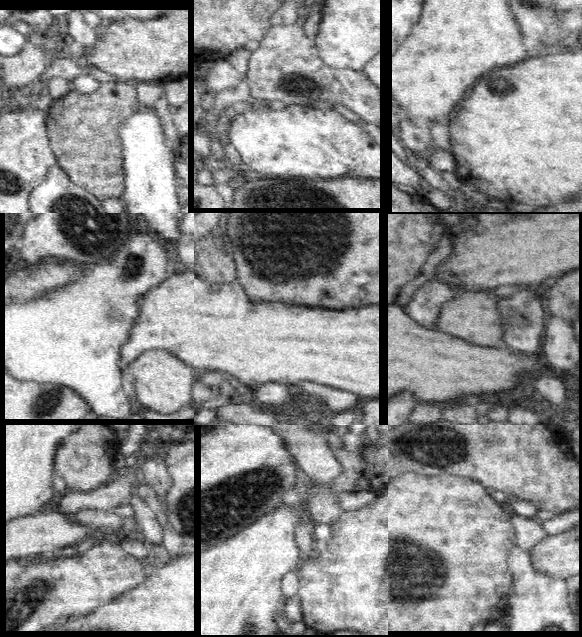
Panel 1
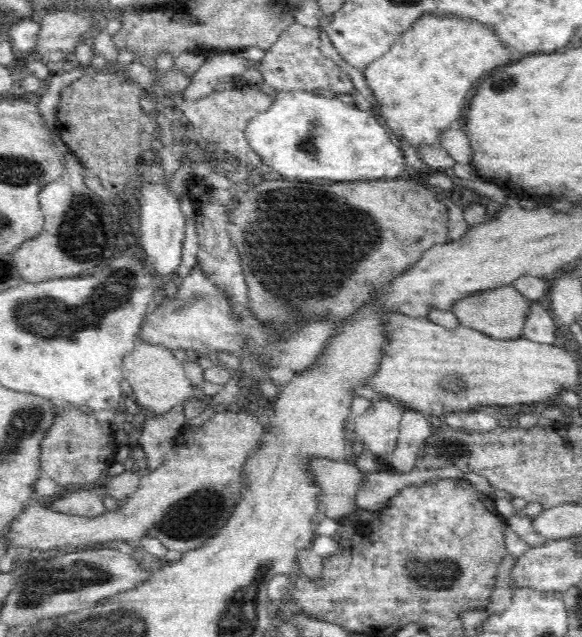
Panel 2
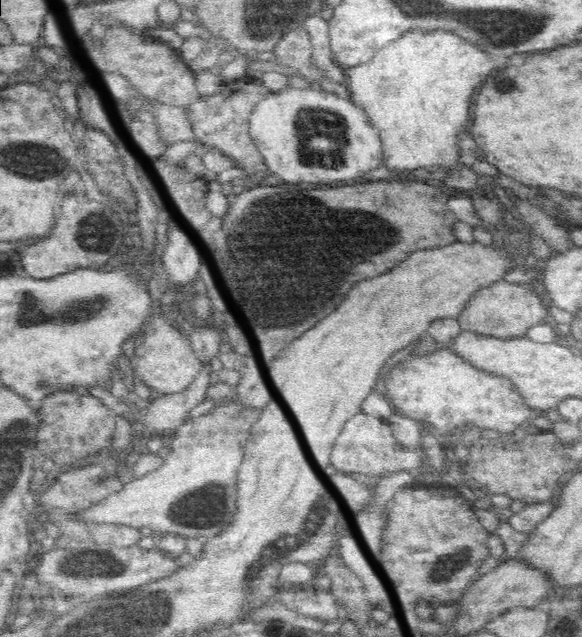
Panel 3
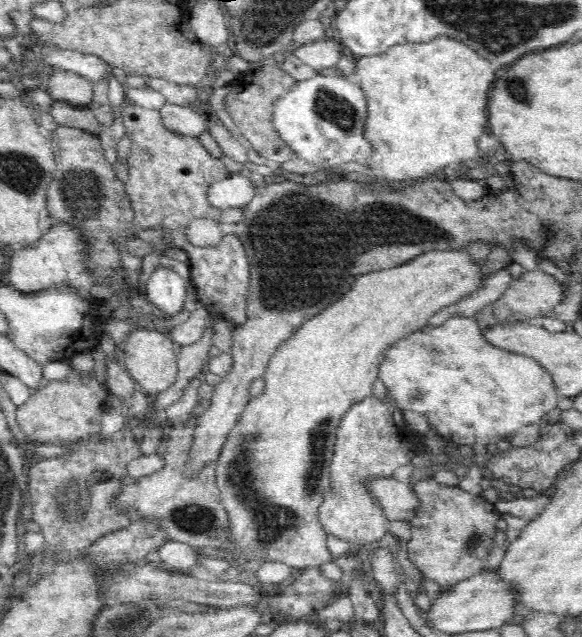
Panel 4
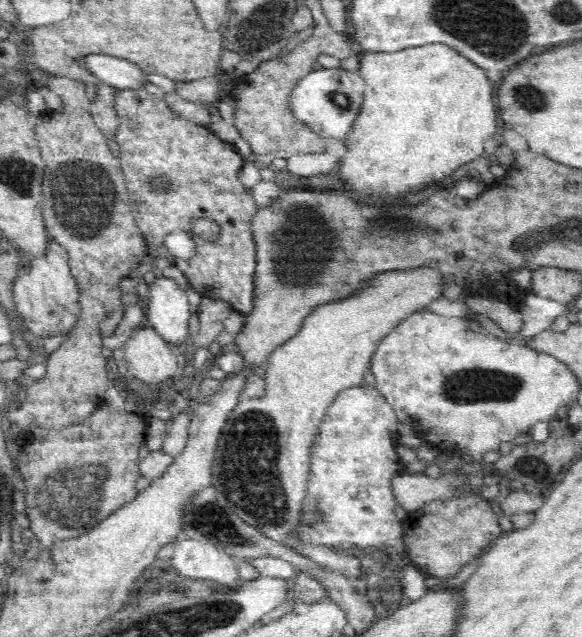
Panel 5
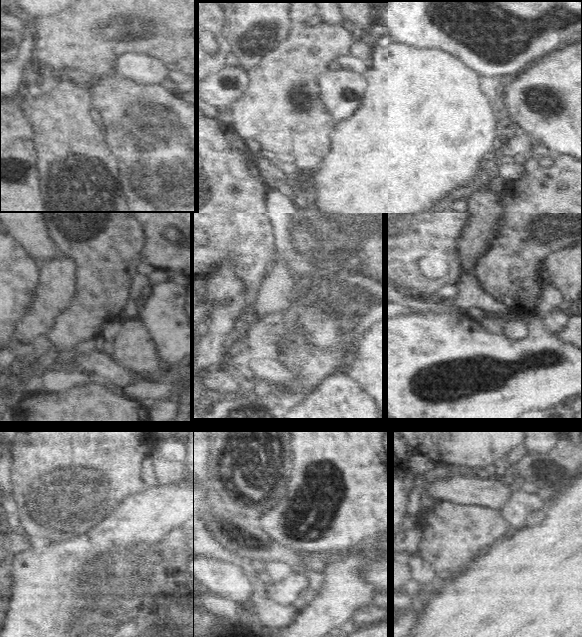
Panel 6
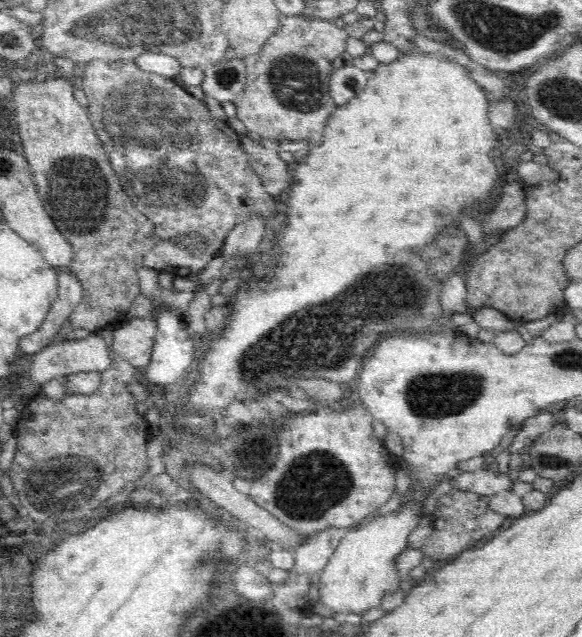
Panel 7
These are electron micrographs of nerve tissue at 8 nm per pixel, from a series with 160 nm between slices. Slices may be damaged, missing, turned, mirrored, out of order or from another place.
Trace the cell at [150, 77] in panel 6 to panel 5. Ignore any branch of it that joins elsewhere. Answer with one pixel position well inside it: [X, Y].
[120, 73]

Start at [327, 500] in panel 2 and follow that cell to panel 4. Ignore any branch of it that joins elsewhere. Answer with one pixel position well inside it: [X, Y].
[401, 502]

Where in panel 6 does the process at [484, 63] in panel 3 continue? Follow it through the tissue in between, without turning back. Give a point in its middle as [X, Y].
[420, 126]

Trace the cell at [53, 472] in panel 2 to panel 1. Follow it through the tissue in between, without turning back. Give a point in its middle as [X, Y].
[86, 458]

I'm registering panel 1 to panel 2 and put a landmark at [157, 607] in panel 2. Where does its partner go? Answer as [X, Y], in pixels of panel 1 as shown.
[163, 600]

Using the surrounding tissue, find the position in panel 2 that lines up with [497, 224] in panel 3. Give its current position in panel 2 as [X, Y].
[504, 220]

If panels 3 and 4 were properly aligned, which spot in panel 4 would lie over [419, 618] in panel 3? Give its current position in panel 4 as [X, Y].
[433, 610]

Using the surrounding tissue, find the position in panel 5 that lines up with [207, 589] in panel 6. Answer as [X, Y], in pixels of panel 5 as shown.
[208, 582]

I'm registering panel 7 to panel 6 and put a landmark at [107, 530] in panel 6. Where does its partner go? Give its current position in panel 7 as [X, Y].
[108, 523]

